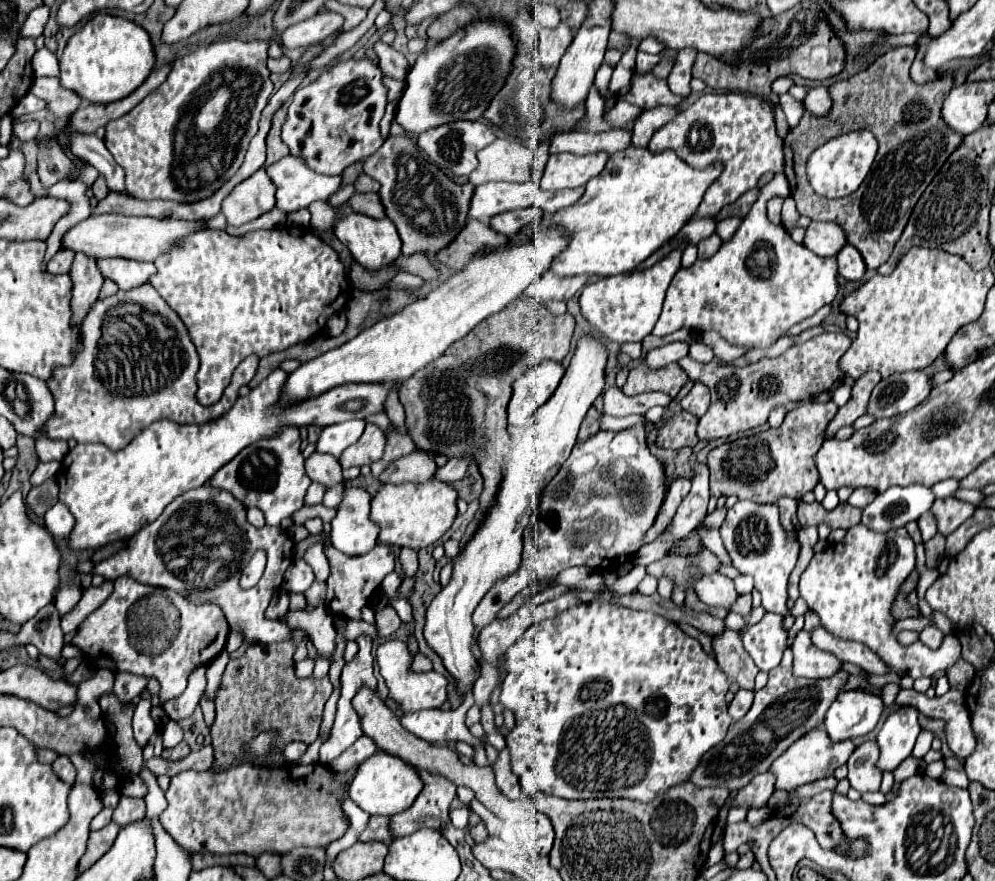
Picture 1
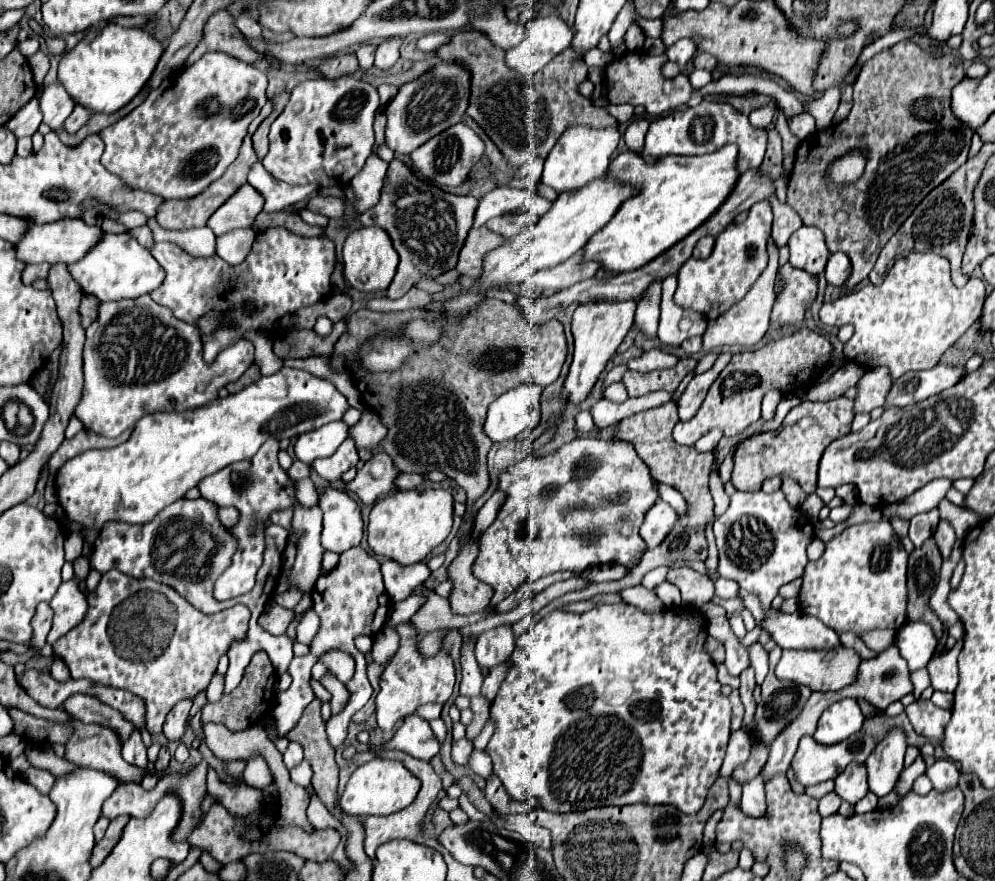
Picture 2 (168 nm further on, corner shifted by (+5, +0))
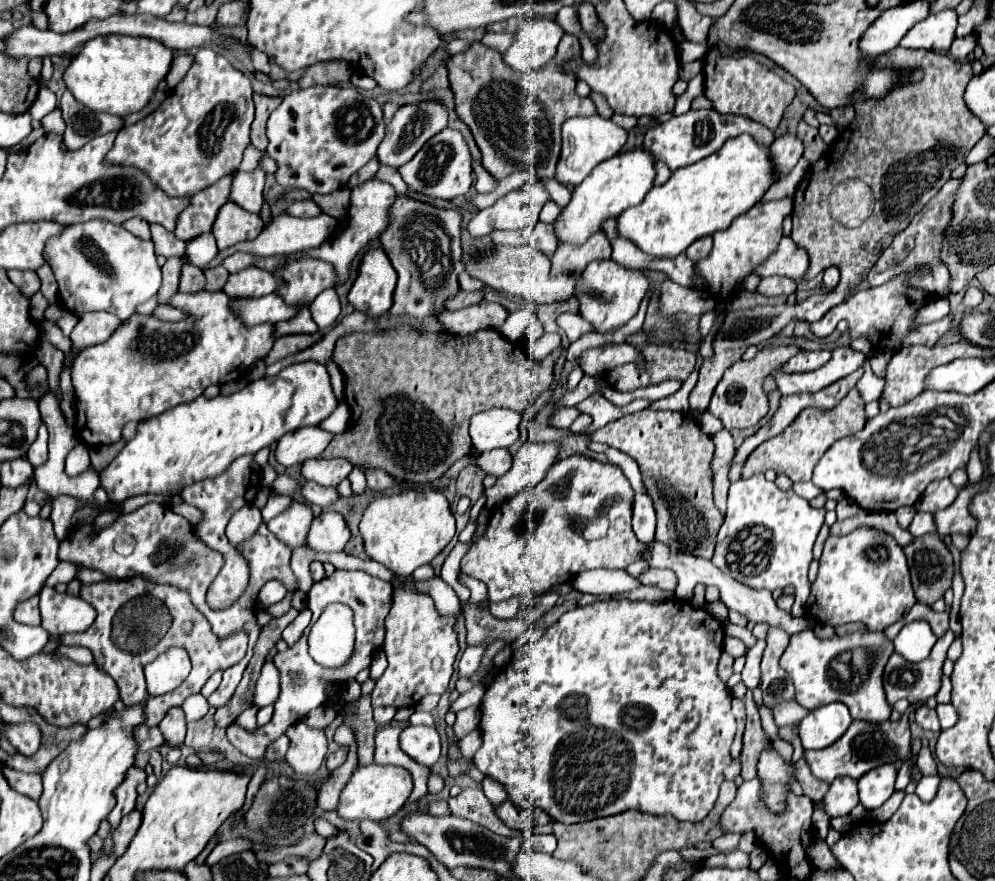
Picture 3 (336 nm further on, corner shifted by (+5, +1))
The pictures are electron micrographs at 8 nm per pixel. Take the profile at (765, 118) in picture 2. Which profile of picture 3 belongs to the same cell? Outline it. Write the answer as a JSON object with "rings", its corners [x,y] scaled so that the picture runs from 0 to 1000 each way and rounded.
{"rings":[[[716,56],[710,62],[708,87],[710,87],[710,110],[714,115],[718,115],[720,126],[752,131],[754,135],[774,144],[776,149],[780,149],[788,124],[796,117],[796,112],[800,108],[798,96],[790,94],[784,85],[780,85],[772,76],[764,74],[760,67],[756,67],[752,62],[748,62],[748,65],[722,65],[722,69],[720,69],[720,56]]]}

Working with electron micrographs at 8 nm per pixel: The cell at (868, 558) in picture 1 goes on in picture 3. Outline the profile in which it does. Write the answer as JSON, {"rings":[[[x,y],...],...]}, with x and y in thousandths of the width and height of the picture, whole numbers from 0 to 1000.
{"rings":[[[862,598],[848,610],[832,610],[824,632],[822,655],[810,682],[810,698],[826,709],[846,709],[866,705],[876,716],[886,716],[894,707],[911,700],[921,684],[915,650],[907,621],[896,607]]]}

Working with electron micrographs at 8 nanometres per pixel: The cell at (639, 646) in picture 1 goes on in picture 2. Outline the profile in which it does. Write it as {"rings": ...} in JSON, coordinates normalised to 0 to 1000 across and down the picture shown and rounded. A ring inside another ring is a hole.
{"rings":[[[607,686],[597,688],[591,695],[575,697],[557,692],[549,697],[541,708],[537,708],[529,720],[519,726],[519,736],[513,745],[515,758],[507,770],[498,795],[492,801],[492,817],[496,820],[496,833],[488,847],[488,854],[496,867],[496,879],[503,883],[509,899],[523,910],[539,906],[543,915],[551,922],[569,924],[569,922],[585,922],[591,917],[603,915],[629,915],[629,913],[673,913],[687,924],[702,922],[708,915],[712,904],[712,894],[720,888],[730,844],[734,838],[734,815],[736,815],[736,799],[724,785],[724,774],[720,770],[720,756],[710,740],[708,731],[712,724],[710,706],[702,697],[693,697],[687,690],[669,690],[665,695],[645,695],[639,688],[631,686]],[[617,770],[631,770],[635,776],[635,788],[625,799],[615,799],[609,792],[609,779]]]}

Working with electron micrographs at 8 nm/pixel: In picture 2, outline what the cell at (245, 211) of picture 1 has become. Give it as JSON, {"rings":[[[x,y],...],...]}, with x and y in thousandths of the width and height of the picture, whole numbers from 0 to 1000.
{"rings":[[[245,209],[235,222],[231,222],[215,245],[211,245],[209,257],[215,261],[217,268],[223,268],[237,259],[253,259],[257,245],[263,241],[265,225]]]}

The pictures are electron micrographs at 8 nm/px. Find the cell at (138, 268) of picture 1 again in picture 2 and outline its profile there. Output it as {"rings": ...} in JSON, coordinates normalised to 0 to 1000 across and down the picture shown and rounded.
{"rings":[[[105,266],[105,272],[101,272],[88,291],[68,300],[68,309],[80,322],[84,334],[98,338],[101,343],[141,338],[155,331],[165,318],[165,304],[161,304],[151,284],[141,279],[133,266]]]}

